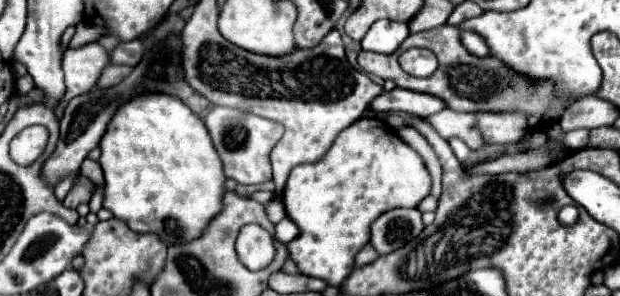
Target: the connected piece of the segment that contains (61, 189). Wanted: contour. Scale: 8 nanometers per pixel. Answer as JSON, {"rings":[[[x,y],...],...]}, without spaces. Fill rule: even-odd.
{"rings":[[[78,173],[76,175],[70,175],[70,177],[66,177],[66,179],[62,179],[58,185],[56,185],[56,189],[54,189],[54,195],[56,195],[56,199],[58,201],[62,201],[64,197],[66,197],[66,193],[68,193],[68,189],[72,187],[72,183],[74,183],[74,179],[78,177]]]}

